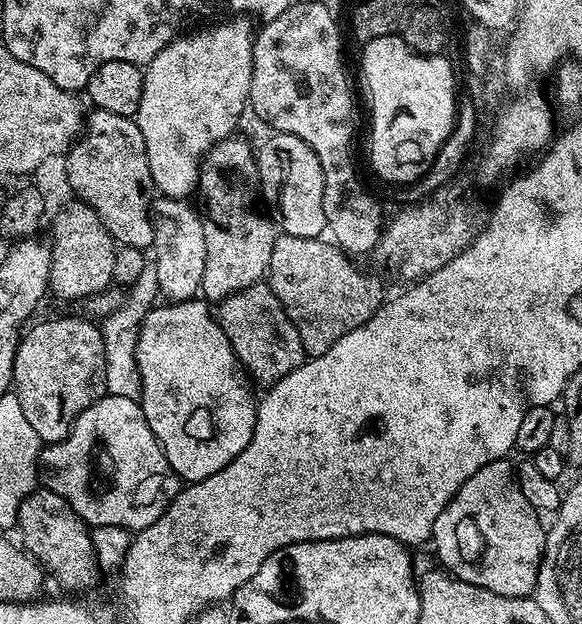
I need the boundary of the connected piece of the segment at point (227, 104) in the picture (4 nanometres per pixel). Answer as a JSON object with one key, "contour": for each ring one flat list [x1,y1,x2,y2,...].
{"contour":[[248,18,228,19,232,20,177,36,144,68,142,102,138,102,134,119,138,130,142,130,142,142,146,142,152,188,161,196,183,200,197,191,204,155,237,131,236,123,249,107,254,27]]}

